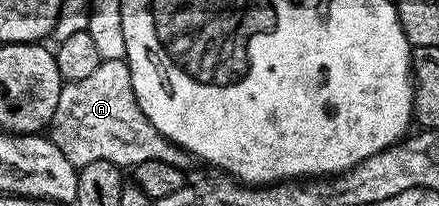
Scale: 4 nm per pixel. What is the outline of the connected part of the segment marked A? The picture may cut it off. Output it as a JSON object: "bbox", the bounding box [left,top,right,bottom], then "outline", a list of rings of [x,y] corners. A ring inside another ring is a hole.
{"bbox":[47,60,191,170],"outline":[[[102,60],[89,77],[79,78],[79,82],[62,83],[59,103],[55,105],[55,114],[49,123],[47,135],[63,157],[64,163],[77,170],[87,166],[87,162],[96,160],[111,162],[122,170],[132,169],[139,162],[171,162],[171,166],[185,170],[191,163],[189,153],[159,134],[143,110],[139,110],[139,102],[131,86],[129,65],[124,60]]]}

